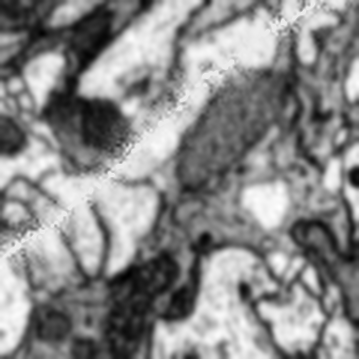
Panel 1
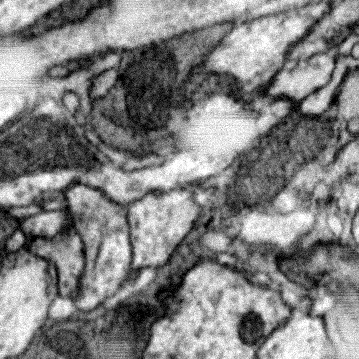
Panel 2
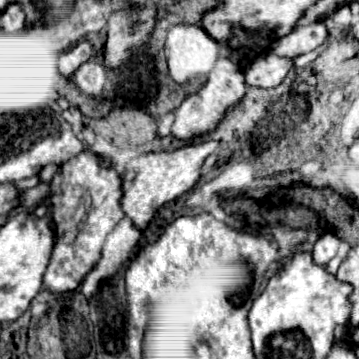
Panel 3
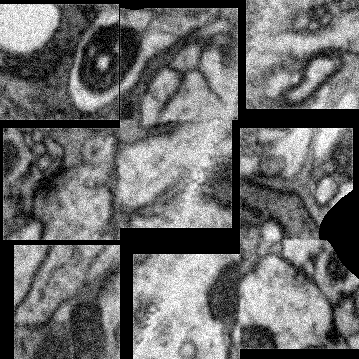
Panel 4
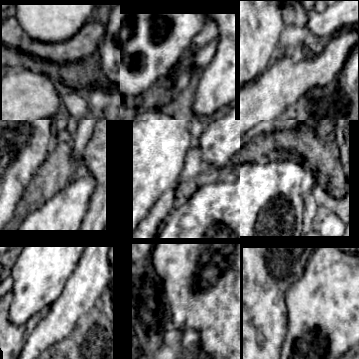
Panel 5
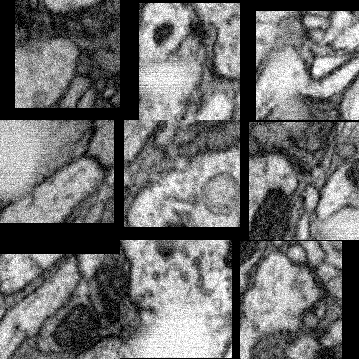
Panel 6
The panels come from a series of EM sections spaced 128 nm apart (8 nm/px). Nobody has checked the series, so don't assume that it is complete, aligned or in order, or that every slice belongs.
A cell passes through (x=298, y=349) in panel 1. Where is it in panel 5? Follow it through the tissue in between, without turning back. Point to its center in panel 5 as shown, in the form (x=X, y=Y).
(x=342, y=297)

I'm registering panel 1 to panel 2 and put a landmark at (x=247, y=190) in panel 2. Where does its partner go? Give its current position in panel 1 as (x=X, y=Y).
(x=220, y=150)

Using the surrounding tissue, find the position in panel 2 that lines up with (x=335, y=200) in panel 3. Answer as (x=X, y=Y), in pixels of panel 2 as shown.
(x=347, y=234)

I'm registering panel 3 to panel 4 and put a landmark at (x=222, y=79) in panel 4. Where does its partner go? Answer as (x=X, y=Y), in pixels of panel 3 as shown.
(x=241, y=37)

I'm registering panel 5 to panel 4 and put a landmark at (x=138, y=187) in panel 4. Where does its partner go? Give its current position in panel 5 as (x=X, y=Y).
(x=214, y=172)

